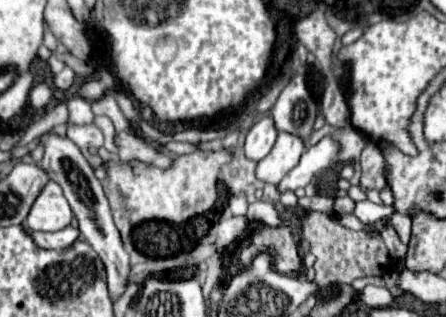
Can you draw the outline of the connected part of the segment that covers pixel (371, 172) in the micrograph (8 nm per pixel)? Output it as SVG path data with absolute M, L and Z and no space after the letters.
M368 143L368 147L362 151L362 157L360 157L360 169L362 169L362 185L360 187L368 187L368 185L374 185L374 189L384 189L388 183L386 183L386 177L382 175L384 173L384 157L378 149L376 143Z

